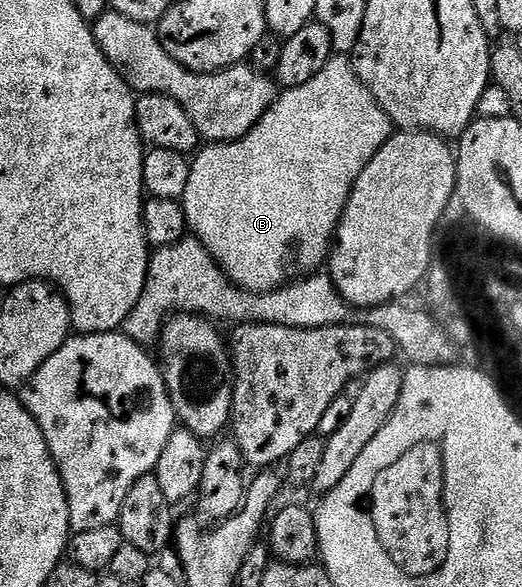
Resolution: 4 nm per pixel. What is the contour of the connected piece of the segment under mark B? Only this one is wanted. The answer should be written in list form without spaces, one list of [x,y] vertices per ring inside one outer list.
[[[331,56],[318,72],[307,83],[299,87],[283,89],[275,97],[268,109],[262,113],[254,127],[243,138],[235,142],[220,142],[207,145],[193,155],[187,172],[187,184],[181,196],[182,214],[186,217],[189,233],[197,239],[199,245],[210,253],[210,259],[219,271],[233,285],[247,292],[261,292],[276,290],[279,286],[287,285],[299,275],[306,276],[313,273],[321,264],[327,261],[330,247],[334,240],[334,231],[338,229],[338,222],[346,207],[346,201],[354,182],[364,172],[364,168],[376,156],[376,152],[390,138],[392,123],[390,117],[378,106],[378,101],[367,92],[365,84],[354,75],[351,59],[346,56]]]

